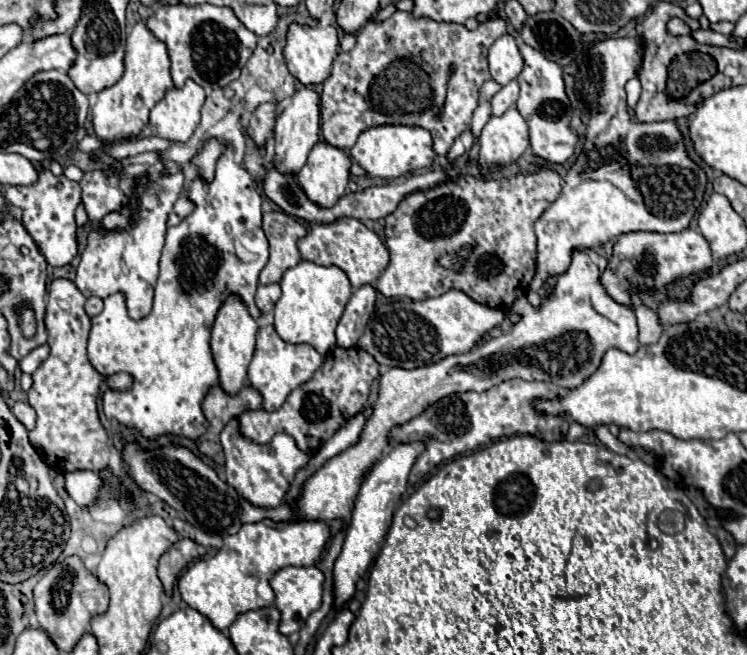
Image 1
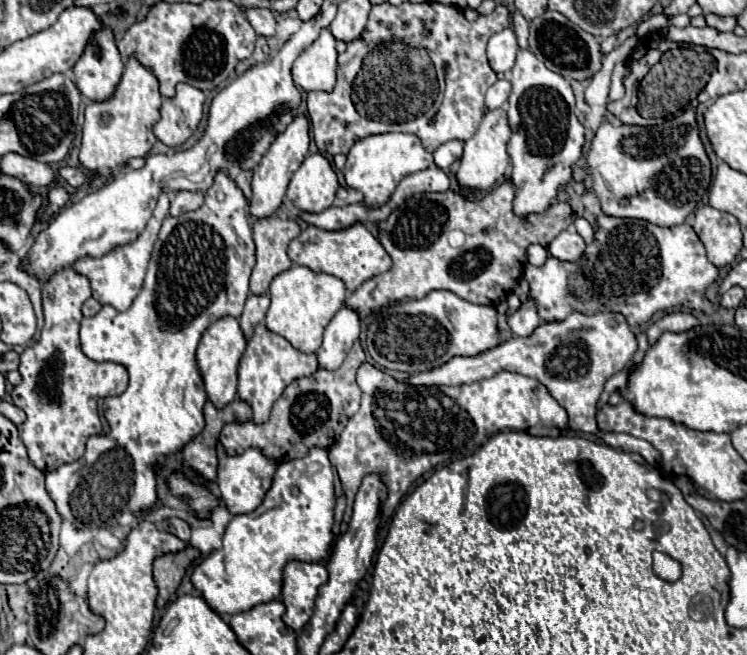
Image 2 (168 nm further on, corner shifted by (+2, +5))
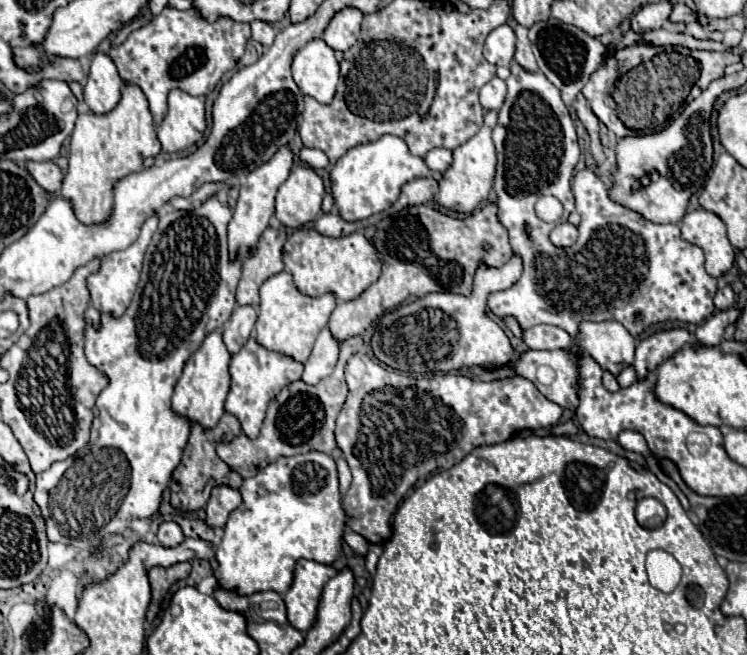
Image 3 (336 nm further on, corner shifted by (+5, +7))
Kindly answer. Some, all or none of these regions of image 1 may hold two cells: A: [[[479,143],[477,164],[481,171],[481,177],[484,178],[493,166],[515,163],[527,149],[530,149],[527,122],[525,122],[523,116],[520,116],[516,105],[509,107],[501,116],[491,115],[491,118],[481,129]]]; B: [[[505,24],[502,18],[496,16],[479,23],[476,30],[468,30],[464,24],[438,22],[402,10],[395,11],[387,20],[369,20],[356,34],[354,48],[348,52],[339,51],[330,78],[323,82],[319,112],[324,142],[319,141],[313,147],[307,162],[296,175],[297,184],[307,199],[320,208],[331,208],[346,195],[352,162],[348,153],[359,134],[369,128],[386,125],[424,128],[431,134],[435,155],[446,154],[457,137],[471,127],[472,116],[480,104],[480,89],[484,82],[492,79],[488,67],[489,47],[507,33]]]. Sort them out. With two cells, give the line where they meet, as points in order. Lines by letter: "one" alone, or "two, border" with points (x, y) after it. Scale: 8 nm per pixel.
A: one
B: two, border (324, 142), (338, 147), (347, 153)

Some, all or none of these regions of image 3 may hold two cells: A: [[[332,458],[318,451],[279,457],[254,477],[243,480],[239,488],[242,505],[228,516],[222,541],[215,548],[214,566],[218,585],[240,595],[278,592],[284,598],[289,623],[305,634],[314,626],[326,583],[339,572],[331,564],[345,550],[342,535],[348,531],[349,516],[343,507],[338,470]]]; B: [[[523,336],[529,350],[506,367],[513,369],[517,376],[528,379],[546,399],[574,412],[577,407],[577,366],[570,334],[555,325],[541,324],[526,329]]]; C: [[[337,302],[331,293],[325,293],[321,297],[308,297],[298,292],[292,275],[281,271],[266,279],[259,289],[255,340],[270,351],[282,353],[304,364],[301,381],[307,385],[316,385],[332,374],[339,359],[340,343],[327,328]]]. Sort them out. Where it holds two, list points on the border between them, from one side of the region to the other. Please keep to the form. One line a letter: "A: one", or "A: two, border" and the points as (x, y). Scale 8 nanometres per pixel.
A: two, border (330, 564), (300, 558), (295, 563), (293, 578), (283, 596)
B: two, border (529, 349), (562, 349), (571, 352)
C: two, border (326, 328), (316, 336), (305, 363)

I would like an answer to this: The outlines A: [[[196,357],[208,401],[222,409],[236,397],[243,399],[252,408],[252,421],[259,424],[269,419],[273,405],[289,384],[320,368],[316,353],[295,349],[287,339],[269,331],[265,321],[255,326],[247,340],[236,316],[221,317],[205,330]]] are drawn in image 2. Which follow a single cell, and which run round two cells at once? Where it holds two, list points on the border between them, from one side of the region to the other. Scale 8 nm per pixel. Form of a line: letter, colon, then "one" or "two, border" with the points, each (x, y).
A: two, border (248, 340), (238, 360), (237, 396)

